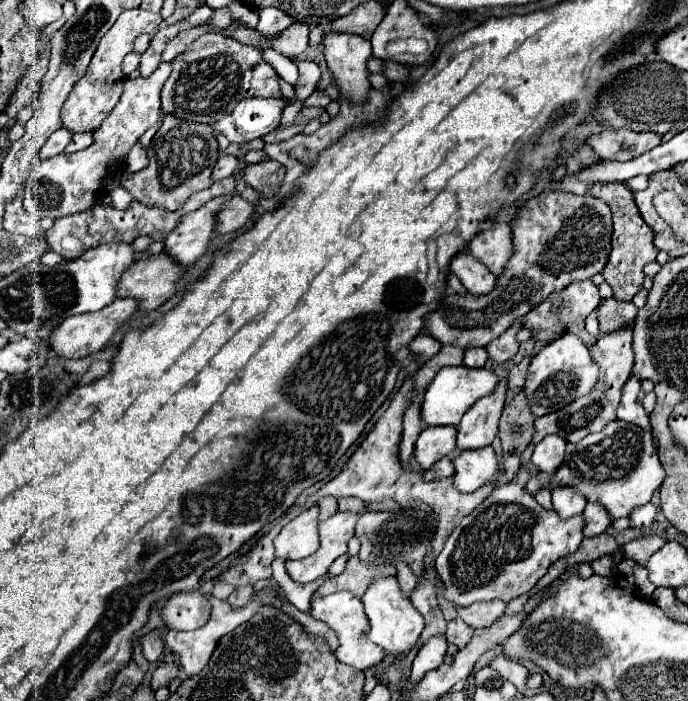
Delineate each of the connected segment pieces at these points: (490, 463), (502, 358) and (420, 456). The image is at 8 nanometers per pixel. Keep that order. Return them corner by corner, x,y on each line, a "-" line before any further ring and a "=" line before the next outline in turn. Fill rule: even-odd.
483,447
477,451
463,451
455,455
455,487
463,493
477,491
483,485
493,483
499,477
499,459
493,447
=
517,319
505,333
501,333
497,339
493,339
487,345
487,353
489,359
495,363
505,363
509,359
515,357
517,349
519,349
519,341
517,341
517,333
523,327
523,319
=
441,427
441,429
423,429
415,443
415,459
423,471
427,471
435,461
455,451
455,427

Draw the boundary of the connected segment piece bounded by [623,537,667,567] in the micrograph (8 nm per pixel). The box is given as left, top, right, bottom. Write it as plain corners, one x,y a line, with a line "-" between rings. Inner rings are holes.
641,537
641,539
633,539
629,543
623,545
623,553
629,557
629,559
635,559
639,565
647,565
649,557
665,543
667,539
663,537

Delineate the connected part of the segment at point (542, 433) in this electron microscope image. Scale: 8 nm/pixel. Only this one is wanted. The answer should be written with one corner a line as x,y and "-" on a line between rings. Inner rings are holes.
623,327
611,333
605,333
597,339
597,343
591,347
591,355
593,359
599,363
599,381
595,385
595,389
591,391
591,395
581,397
573,403
569,403
567,407
559,409
557,413
549,413
543,417
535,419
535,435
533,435
533,443
539,443
543,437
547,437
549,433
555,433
559,437
563,437
569,443
577,443
583,437
597,433
601,429
605,429
611,421
615,421
615,411
621,399
621,387
627,381
627,377
631,375
633,369
633,329
631,327

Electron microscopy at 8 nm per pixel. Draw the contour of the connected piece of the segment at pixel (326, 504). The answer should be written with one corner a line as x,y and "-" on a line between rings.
323,497
317,505
319,505
319,509
321,509
321,515
319,515
321,521
327,519
327,517
331,517
331,515
337,511
337,499
335,499
335,497

